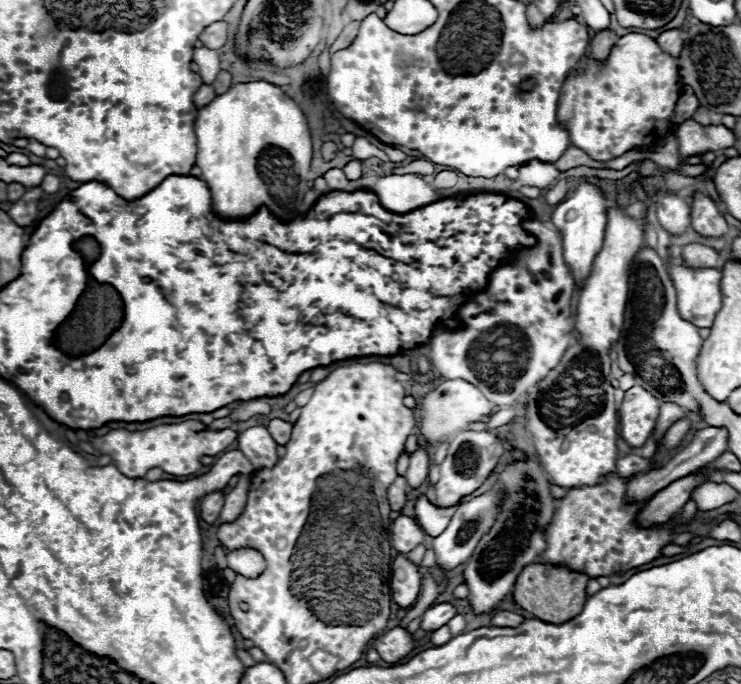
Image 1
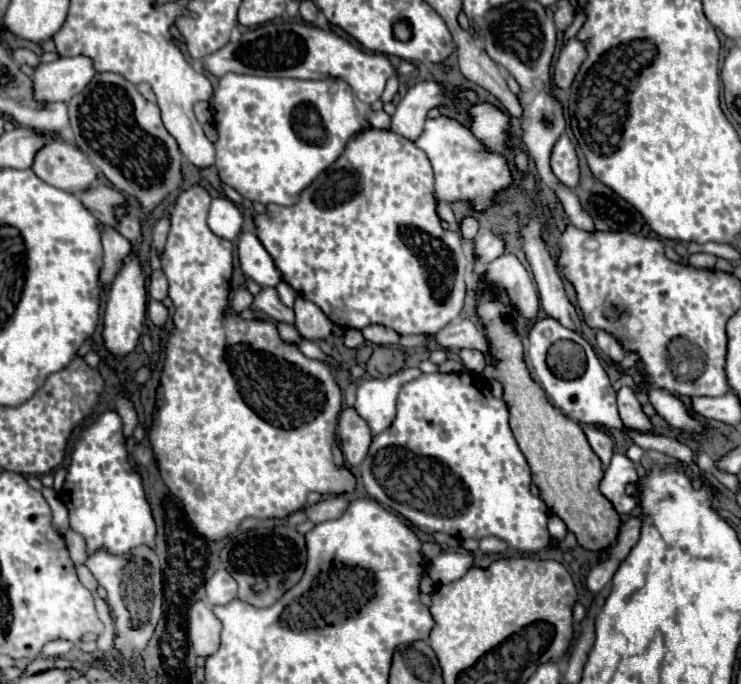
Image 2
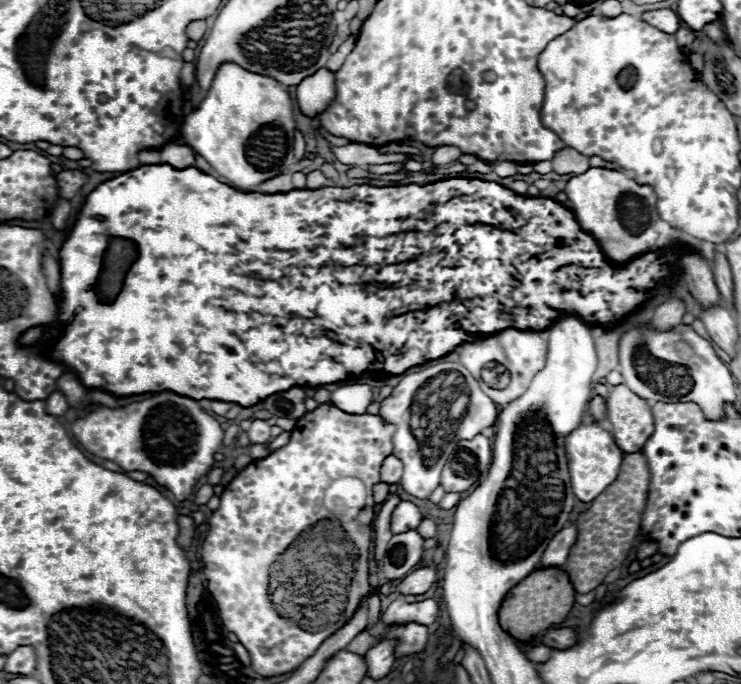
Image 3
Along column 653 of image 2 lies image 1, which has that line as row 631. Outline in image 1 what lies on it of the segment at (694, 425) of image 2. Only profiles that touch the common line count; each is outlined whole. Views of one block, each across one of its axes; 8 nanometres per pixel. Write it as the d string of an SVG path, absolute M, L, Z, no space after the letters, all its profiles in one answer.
M392 628L372 642L374 642L374 650L388 664L396 664L400 658L404 658L412 650L412 638L402 628Z

